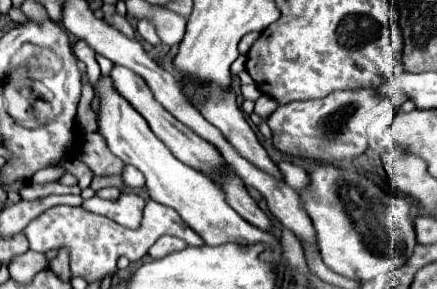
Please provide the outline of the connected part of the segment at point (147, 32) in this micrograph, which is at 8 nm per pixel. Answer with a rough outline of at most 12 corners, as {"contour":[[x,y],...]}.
{"contour":[[147,21],[137,23],[137,33],[149,45],[161,45],[155,27]]}

